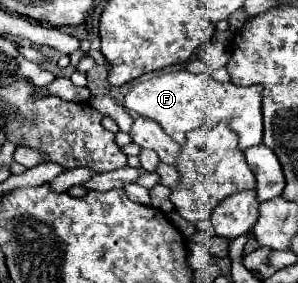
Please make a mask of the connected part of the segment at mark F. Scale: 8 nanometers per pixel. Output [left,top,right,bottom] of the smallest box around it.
[123,71,263,149]

